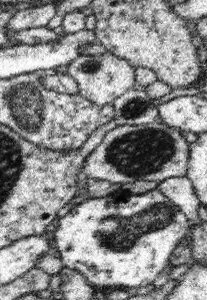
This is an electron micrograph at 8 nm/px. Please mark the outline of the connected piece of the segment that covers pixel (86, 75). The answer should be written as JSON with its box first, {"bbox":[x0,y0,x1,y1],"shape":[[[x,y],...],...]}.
{"bbox":[66,53,137,104],"shape":[[[109,53],[80,55],[68,64],[66,74],[78,83],[78,92],[93,104],[113,104],[119,96],[137,87],[135,67]]]}

